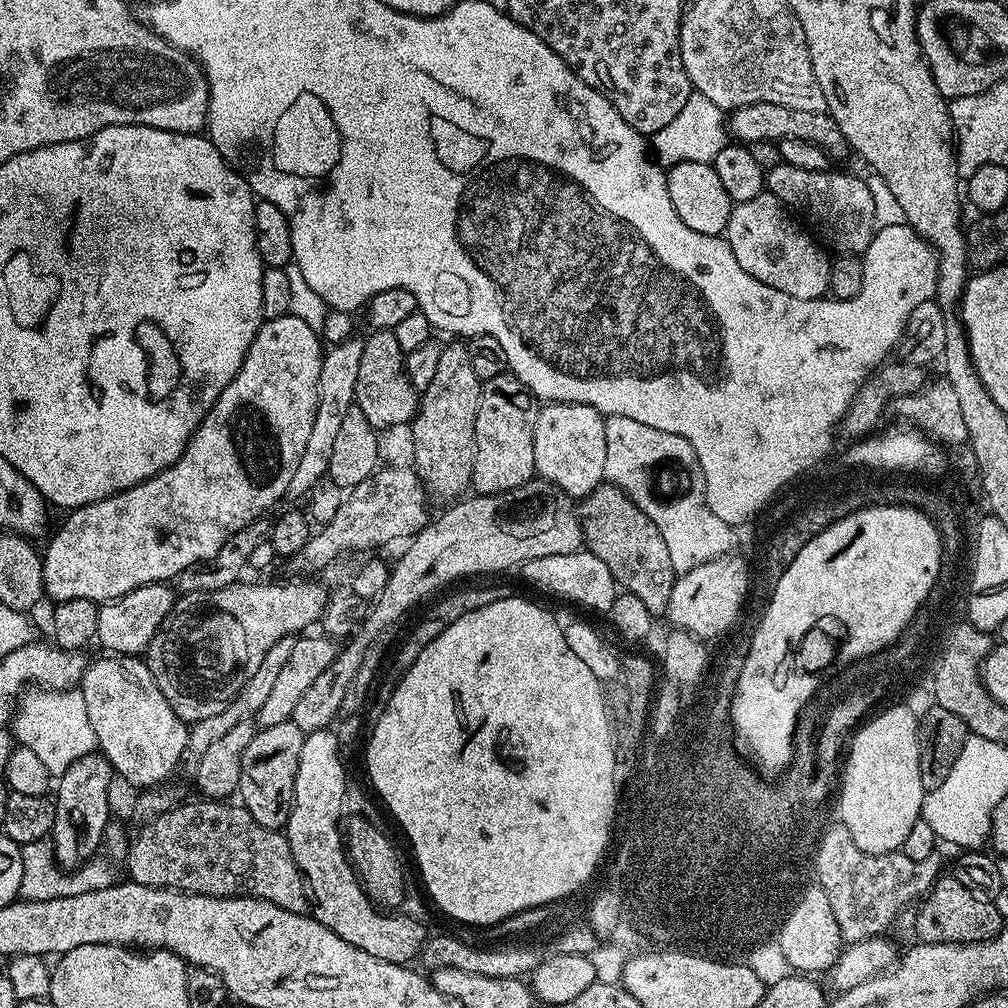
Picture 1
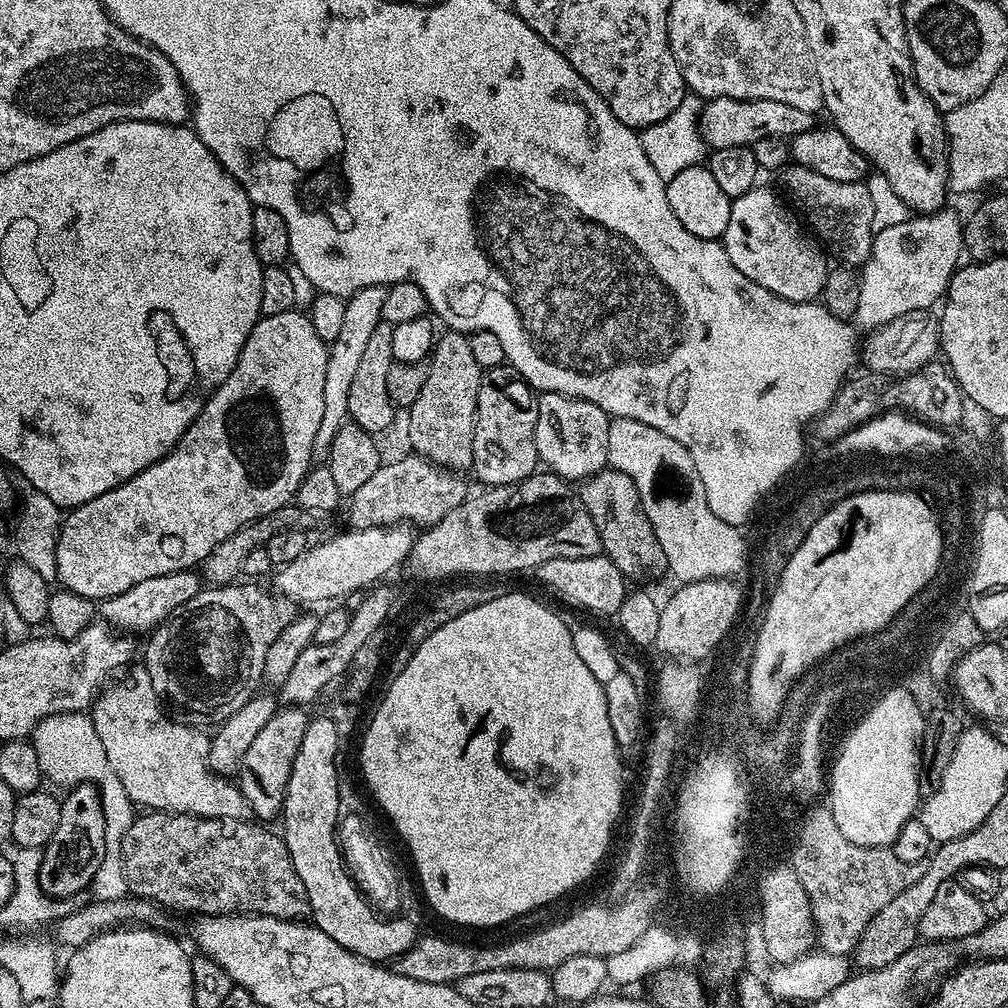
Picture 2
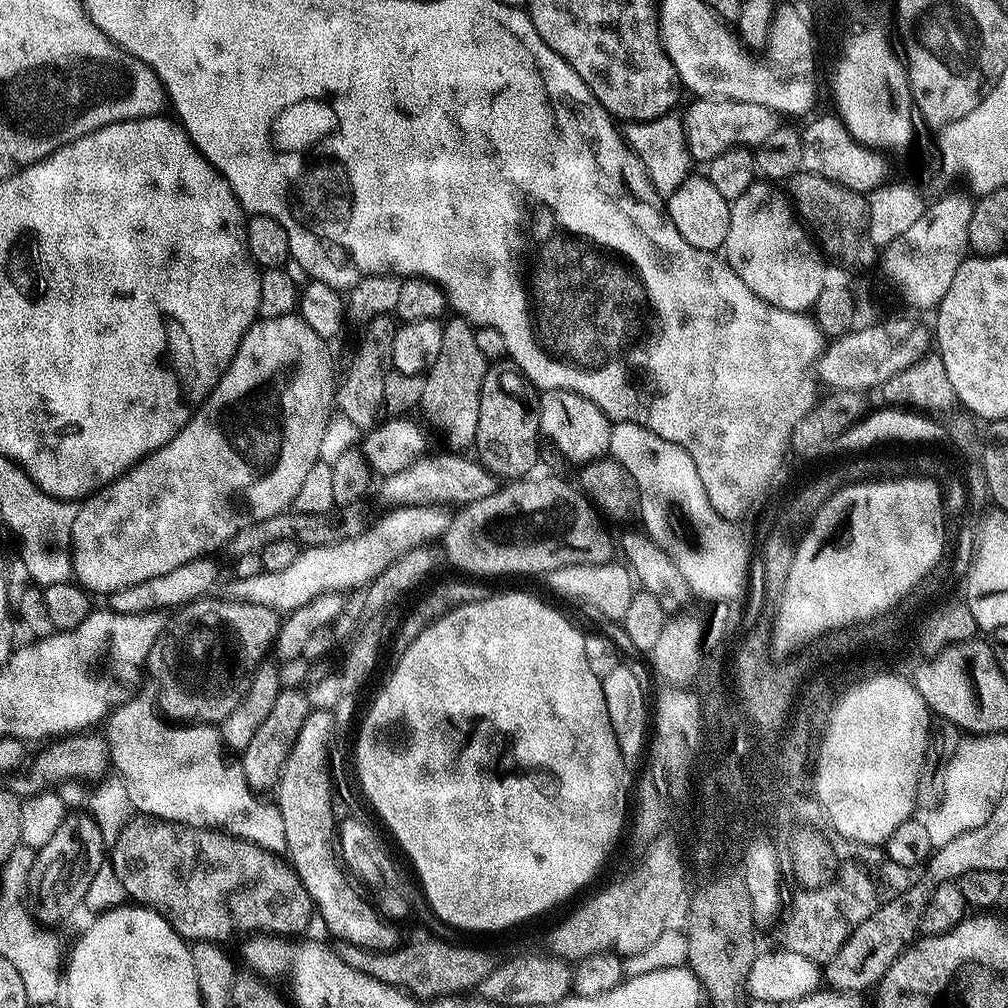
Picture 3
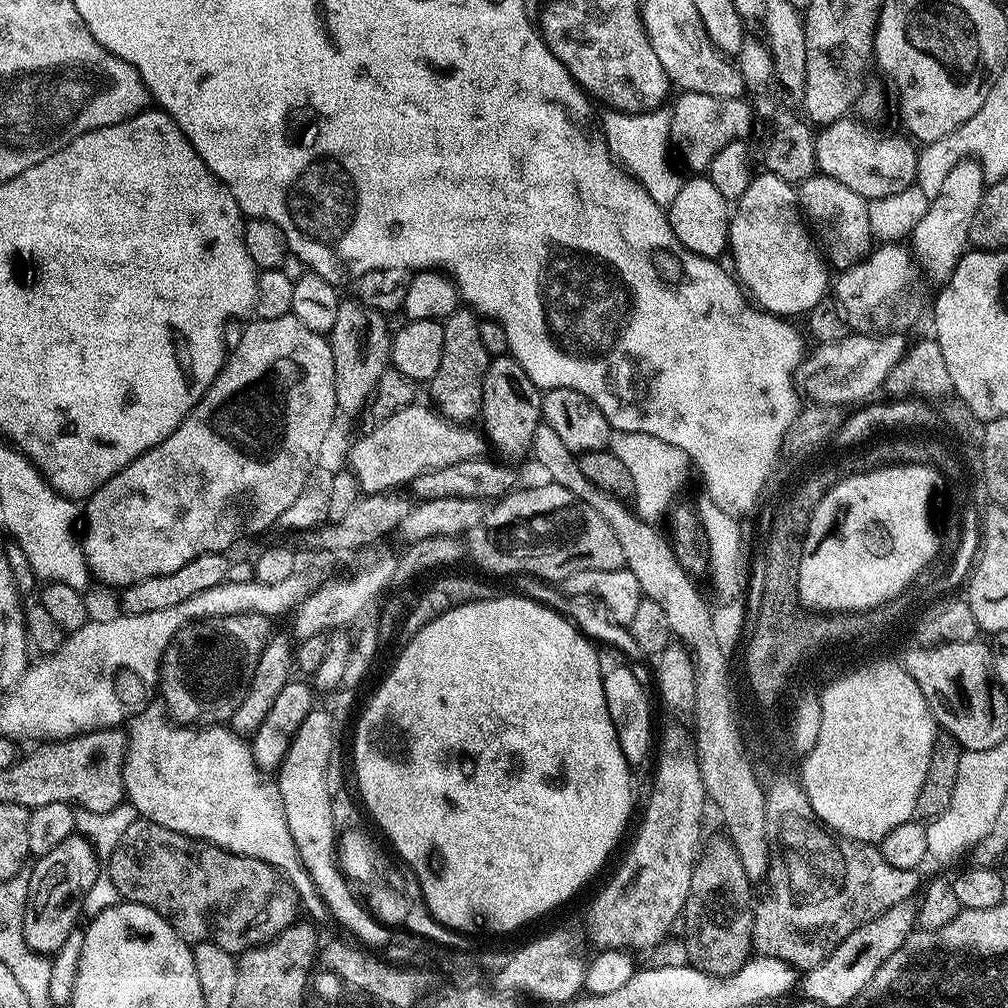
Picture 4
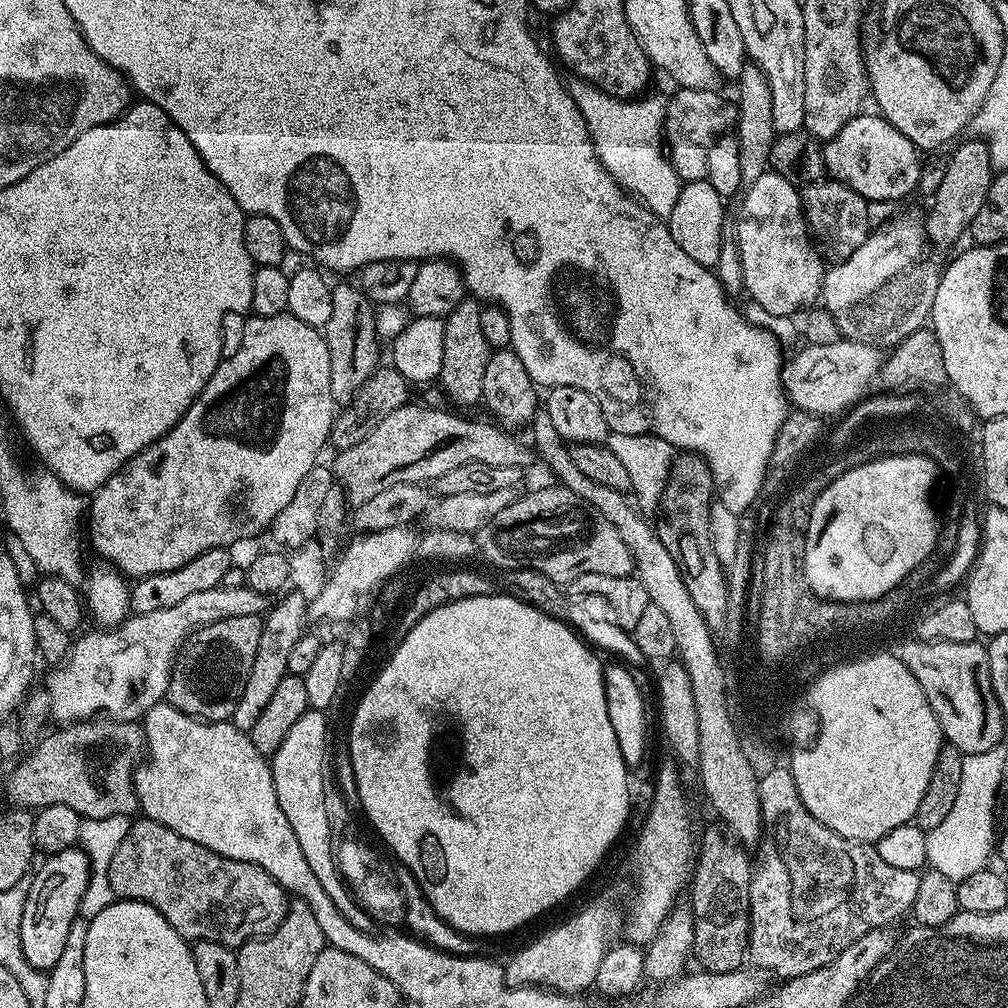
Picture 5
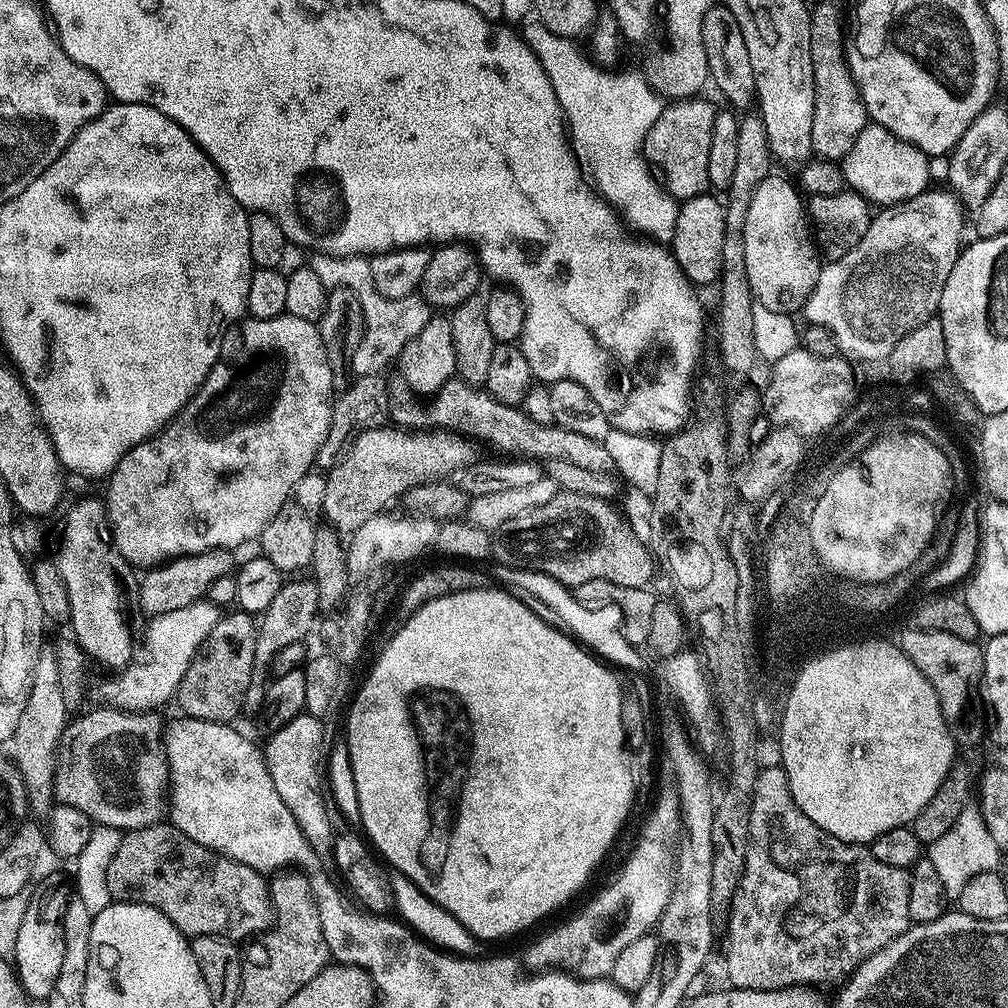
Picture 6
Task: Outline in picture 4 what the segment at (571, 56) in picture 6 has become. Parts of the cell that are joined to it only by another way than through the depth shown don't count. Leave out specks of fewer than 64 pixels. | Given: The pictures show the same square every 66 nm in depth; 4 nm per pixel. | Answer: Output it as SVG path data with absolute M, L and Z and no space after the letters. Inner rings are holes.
M657 110L635 114L609 111L607 115L608 117L602 120L602 130L613 153L639 180L650 198L654 198L654 202L662 206L672 204L674 198L678 198L682 176L672 169L672 164L668 161L668 144L670 148L670 141L673 139L671 111Z

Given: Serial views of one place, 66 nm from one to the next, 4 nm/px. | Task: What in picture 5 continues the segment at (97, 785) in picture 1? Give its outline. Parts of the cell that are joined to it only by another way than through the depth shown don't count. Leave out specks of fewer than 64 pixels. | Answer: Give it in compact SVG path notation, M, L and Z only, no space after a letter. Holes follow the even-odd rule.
M73 846L53 852L40 869L35 869L32 879L30 899L25 904L21 926L21 946L26 962L37 970L51 970L66 946L70 926L81 915L80 904L87 892L92 870L88 856L80 846Z

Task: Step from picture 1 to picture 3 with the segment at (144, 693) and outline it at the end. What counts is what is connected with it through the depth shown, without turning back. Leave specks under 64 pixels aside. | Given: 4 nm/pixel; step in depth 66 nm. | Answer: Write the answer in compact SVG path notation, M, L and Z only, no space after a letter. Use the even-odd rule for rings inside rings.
M137 694L124 704L119 704L106 717L106 743L110 764L113 769L116 767L115 775L124 784L133 809L141 815L153 816L157 820L189 825L191 828L210 828L227 832L230 836L239 836L242 840L249 840L251 844L258 844L268 852L287 853L286 826L282 822L279 807L275 803L267 804L264 801L267 799L253 792L239 763L227 764L224 761L226 749L219 731L210 724L173 726L167 719L159 720L156 717L157 697L144 695Z

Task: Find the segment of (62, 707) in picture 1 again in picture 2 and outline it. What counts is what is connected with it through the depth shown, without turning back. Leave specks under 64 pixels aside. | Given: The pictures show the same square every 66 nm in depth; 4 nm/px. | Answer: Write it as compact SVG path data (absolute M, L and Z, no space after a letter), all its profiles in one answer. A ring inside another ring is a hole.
M88 714L48 716L33 730L30 743L36 748L41 773L53 785L58 780L84 783L80 776L100 776L100 768L104 768L108 760L106 750L102 750L102 738L98 738L98 730L94 730L94 722Z

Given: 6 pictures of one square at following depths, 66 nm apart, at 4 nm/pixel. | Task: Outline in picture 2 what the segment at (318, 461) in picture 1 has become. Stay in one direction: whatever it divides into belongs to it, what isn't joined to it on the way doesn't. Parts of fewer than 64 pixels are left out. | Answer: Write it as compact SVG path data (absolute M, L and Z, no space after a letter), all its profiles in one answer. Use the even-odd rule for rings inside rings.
M385 285L366 286L358 290L353 296L345 299L346 315L342 321L342 330L338 338L328 345L328 361L326 362L326 387L322 389L322 426L318 426L318 434L314 440L313 457L324 462L328 459L328 452L332 448L338 430L349 419L348 395L354 377L358 375L358 365L366 354L366 345L374 335L374 326L382 322L382 302L386 302L388 288Z

